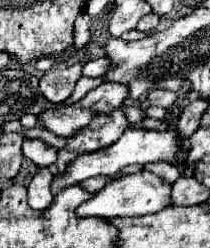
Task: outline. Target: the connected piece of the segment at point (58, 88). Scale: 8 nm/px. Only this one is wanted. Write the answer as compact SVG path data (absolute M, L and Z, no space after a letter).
M87 51L85 57L81 61L77 61L75 65L71 65L67 69L47 71L39 81L39 87L41 87L41 93L45 95L45 99L51 103L63 103L73 93L73 87L75 87L77 79L81 77L81 69L89 59L91 59L91 53Z

